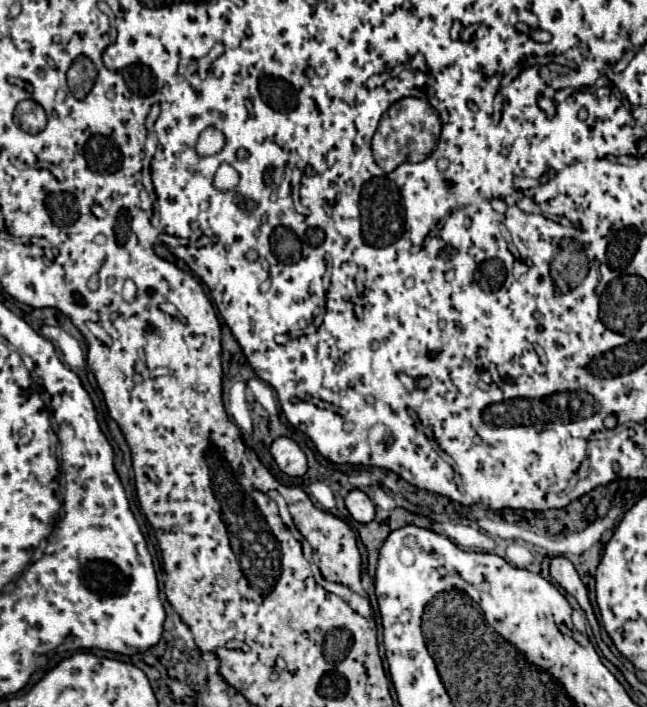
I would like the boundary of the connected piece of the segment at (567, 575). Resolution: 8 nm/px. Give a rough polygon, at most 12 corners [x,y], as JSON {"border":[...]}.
{"border":[[553,557],[549,573],[585,611],[593,633],[599,639],[597,623],[587,589],[573,563]]}

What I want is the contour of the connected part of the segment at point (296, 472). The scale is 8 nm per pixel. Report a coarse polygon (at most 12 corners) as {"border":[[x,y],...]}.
{"border":[[277,437],[271,455],[283,473],[307,473],[307,457],[293,439]]}

